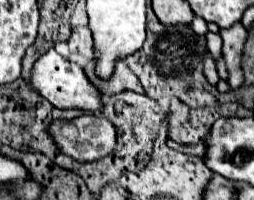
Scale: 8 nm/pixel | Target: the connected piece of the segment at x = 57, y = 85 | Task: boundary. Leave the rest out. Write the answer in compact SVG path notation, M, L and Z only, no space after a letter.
M49 49L45 55L41 55L31 71L31 79L29 79L31 89L35 89L35 93L41 93L43 99L47 99L53 107L57 109L83 109L83 111L97 111L101 109L101 95L99 91L89 83L89 79L85 77L83 69L75 63L69 63L65 57L61 57L55 49Z

